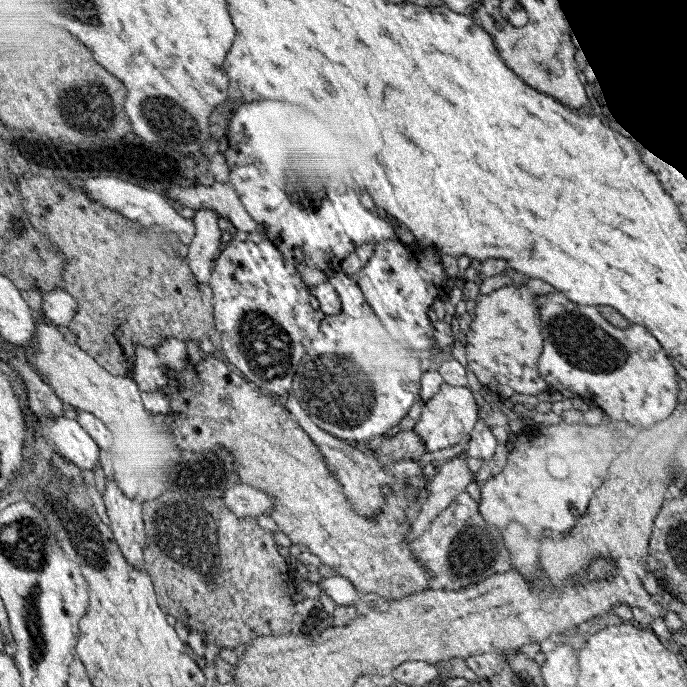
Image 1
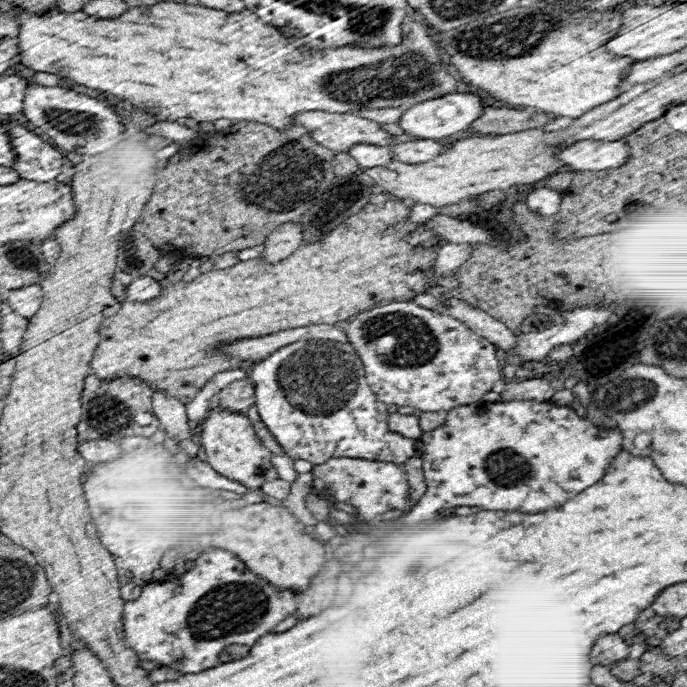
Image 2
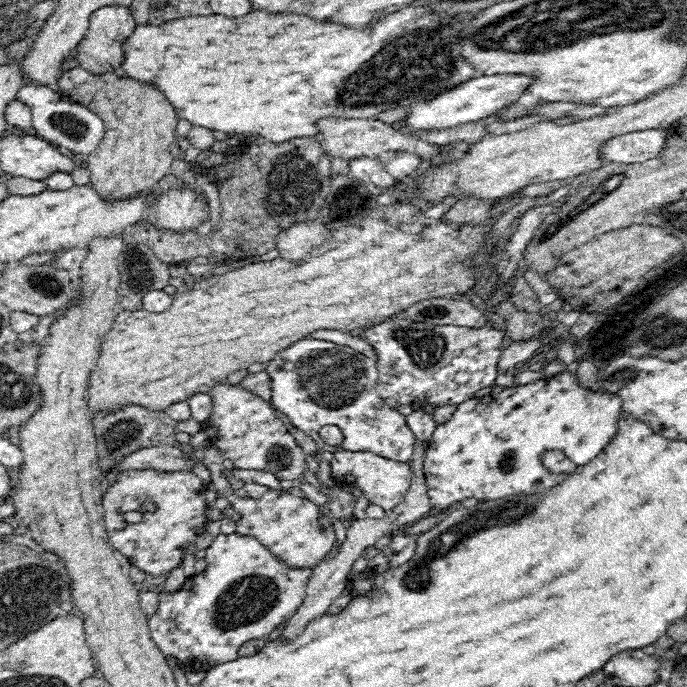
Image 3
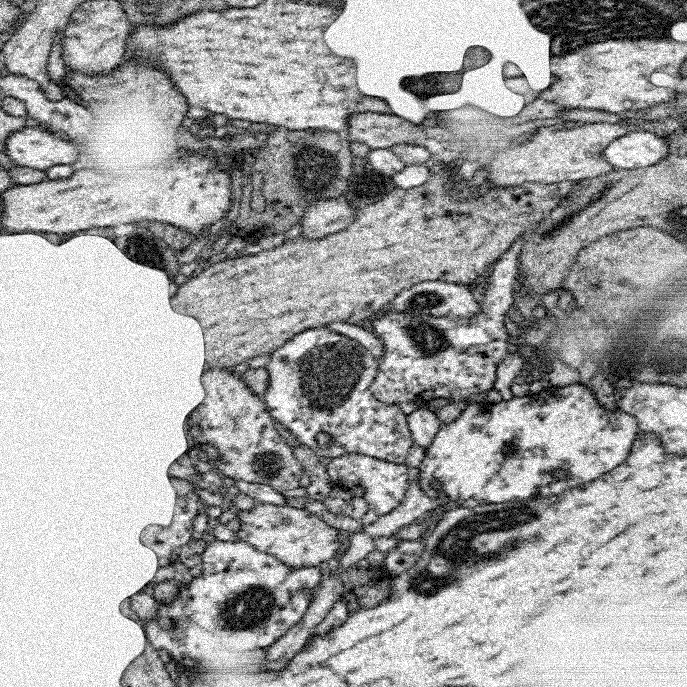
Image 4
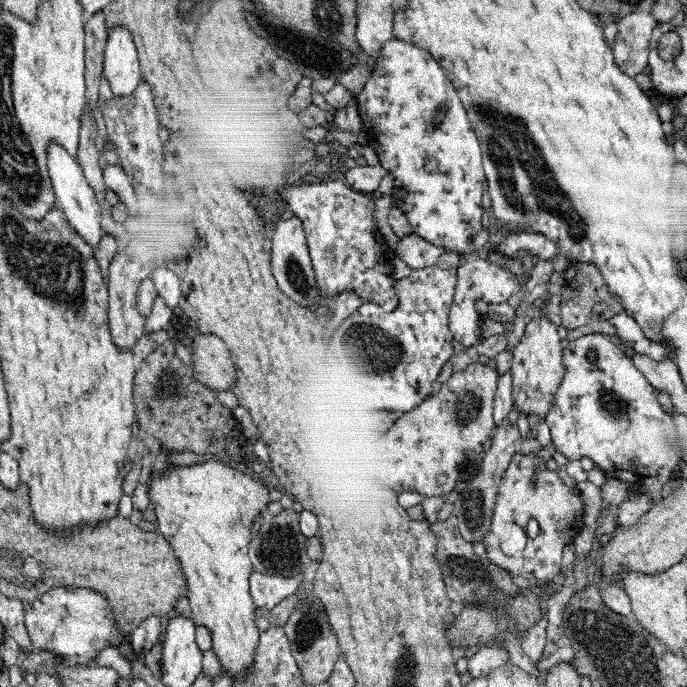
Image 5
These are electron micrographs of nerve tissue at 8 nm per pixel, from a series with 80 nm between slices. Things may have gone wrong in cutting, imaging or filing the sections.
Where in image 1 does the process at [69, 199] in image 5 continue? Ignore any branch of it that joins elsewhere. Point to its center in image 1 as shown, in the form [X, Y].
[67, 438]

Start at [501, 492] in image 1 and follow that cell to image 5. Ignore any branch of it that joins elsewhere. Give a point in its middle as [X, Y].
[559, 508]

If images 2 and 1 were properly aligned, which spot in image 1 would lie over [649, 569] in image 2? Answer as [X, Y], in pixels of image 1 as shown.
[315, 2]

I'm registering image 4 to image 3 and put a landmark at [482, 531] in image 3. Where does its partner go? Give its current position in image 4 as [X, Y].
[479, 532]

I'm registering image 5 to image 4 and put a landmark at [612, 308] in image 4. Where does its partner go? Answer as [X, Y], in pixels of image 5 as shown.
[281, 80]

